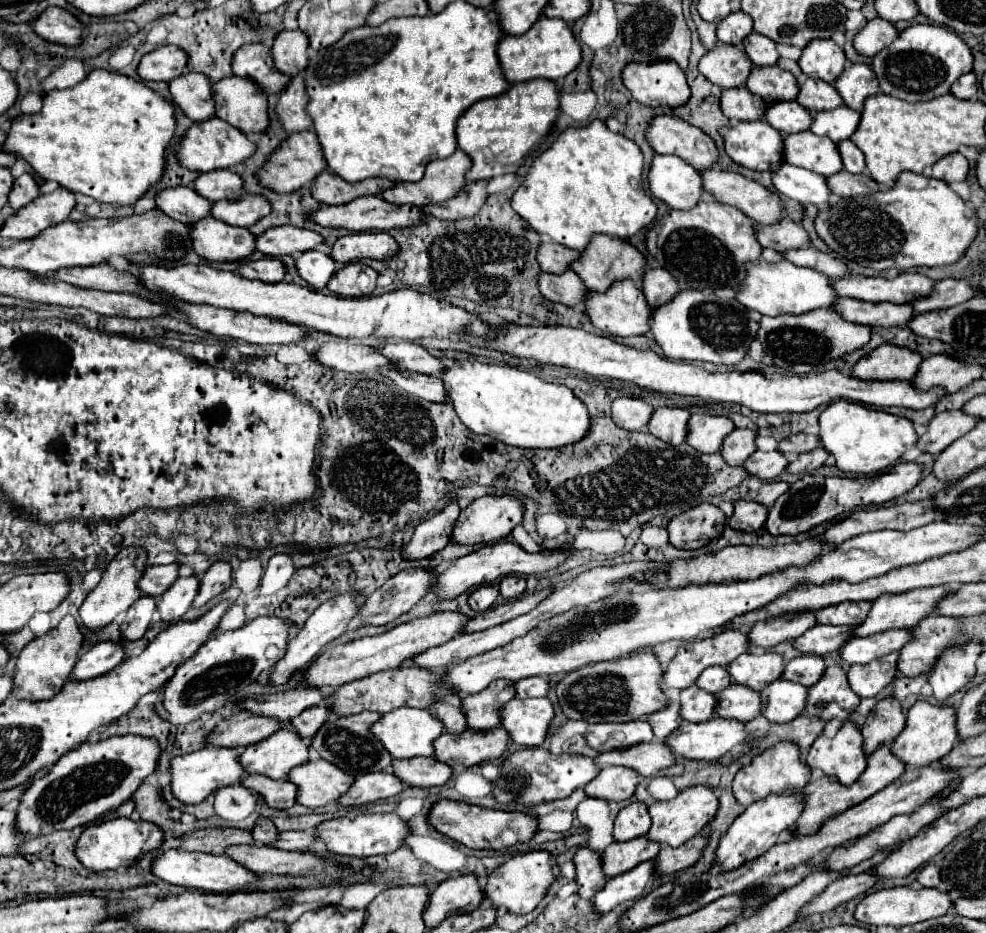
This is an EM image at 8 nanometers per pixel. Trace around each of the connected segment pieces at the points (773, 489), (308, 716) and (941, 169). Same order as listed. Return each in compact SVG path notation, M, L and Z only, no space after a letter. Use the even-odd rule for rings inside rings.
M775 480L775 482L763 482L759 490L751 490L749 492L749 498L771 508L771 504L775 504L775 500L785 494L789 490L789 484L787 482L781 482L781 480Z
M313 706L301 712L301 716L295 716L289 724L303 740L307 740L307 738L313 738L313 734L321 728L321 724L327 718L329 718L329 710L325 706Z
M947 154L943 156L935 166L933 166L933 178L941 178L945 182L955 182L955 180L965 180L969 172L969 162L959 154Z

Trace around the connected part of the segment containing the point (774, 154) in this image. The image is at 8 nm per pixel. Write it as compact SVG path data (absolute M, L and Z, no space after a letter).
M765 120L723 128L721 138L727 156L749 170L775 170L783 162L783 136Z

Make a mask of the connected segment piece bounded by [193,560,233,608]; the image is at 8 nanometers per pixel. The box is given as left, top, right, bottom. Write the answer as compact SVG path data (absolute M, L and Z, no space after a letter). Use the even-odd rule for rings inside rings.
M217 560L203 576L201 576L201 586L199 586L199 594L193 600L193 606L199 608L205 602L209 602L211 598L215 598L217 594L221 594L223 590L227 590L231 586L231 564L225 560Z

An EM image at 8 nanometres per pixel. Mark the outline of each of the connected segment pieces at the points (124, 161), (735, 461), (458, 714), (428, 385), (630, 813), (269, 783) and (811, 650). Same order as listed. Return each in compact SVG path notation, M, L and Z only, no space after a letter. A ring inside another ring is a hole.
M93 70L77 86L45 92L39 114L21 114L13 118L3 152L15 154L29 162L43 180L55 180L59 186L91 196L97 202L127 206L137 202L137 198L141 198L149 186L161 178L165 148L173 138L173 130L175 118L171 102L163 100L143 82L129 76L109 70Z
M749 428L733 430L721 446L721 456L725 458L727 464L741 466L757 450L755 438L757 438L755 430L749 430Z
M433 700L429 706L429 712L445 724L445 732L449 734L461 734L467 728L465 714L461 708L449 700Z
M381 368L381 374L391 378L399 388L405 392L429 400L429 402L447 402L449 396L445 392L445 384L439 376L427 376L427 374L411 374L407 370L395 370L395 368Z
M633 802L625 806L617 818L615 818L615 830L613 836L617 842L627 842L639 836L645 836L649 832L649 812L645 802Z
M249 774L241 782L245 784L245 788L253 788L271 808L285 810L295 804L295 786L287 780L271 780L261 774Z
M815 624L805 634L801 634L797 640L791 640L793 648L801 654L817 654L825 656L835 650L839 650L851 636L849 626L825 626Z

